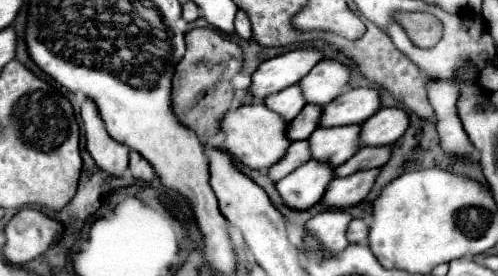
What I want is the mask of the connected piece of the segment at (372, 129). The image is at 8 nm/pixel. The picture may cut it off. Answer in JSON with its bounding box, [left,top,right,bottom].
[360,107,408,147]

